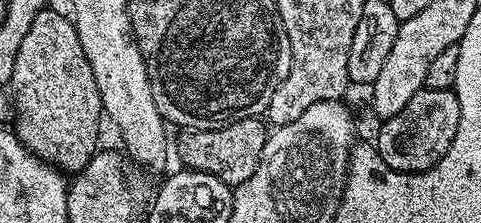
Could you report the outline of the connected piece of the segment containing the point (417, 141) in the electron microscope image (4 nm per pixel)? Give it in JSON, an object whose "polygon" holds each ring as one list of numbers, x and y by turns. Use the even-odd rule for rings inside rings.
{"polygon":[[424,86,416,94,412,94,412,99,408,101,408,106,404,106,404,110,381,121,382,129,378,132,376,147,384,162,392,166,392,170,423,172,436,166,436,162,440,162,440,158,448,154,448,146,452,146,452,138,458,136,459,126,458,95,449,88,432,90]]}

